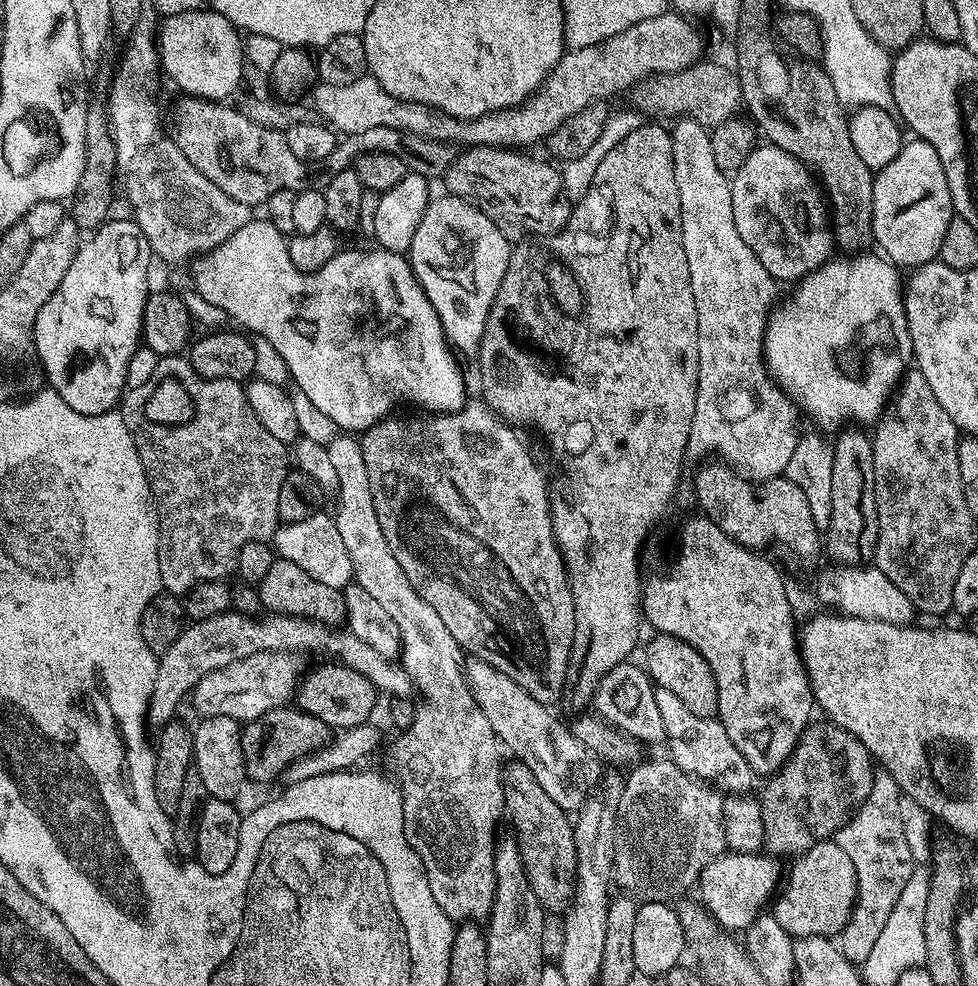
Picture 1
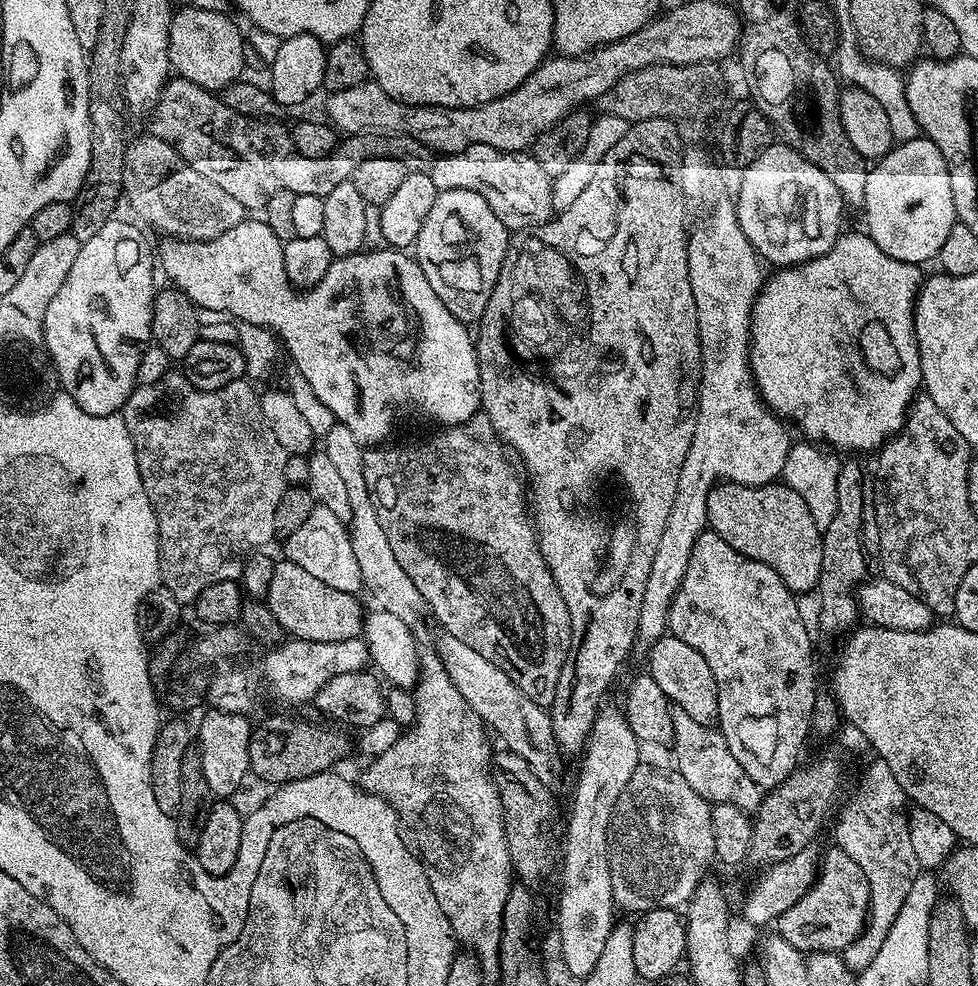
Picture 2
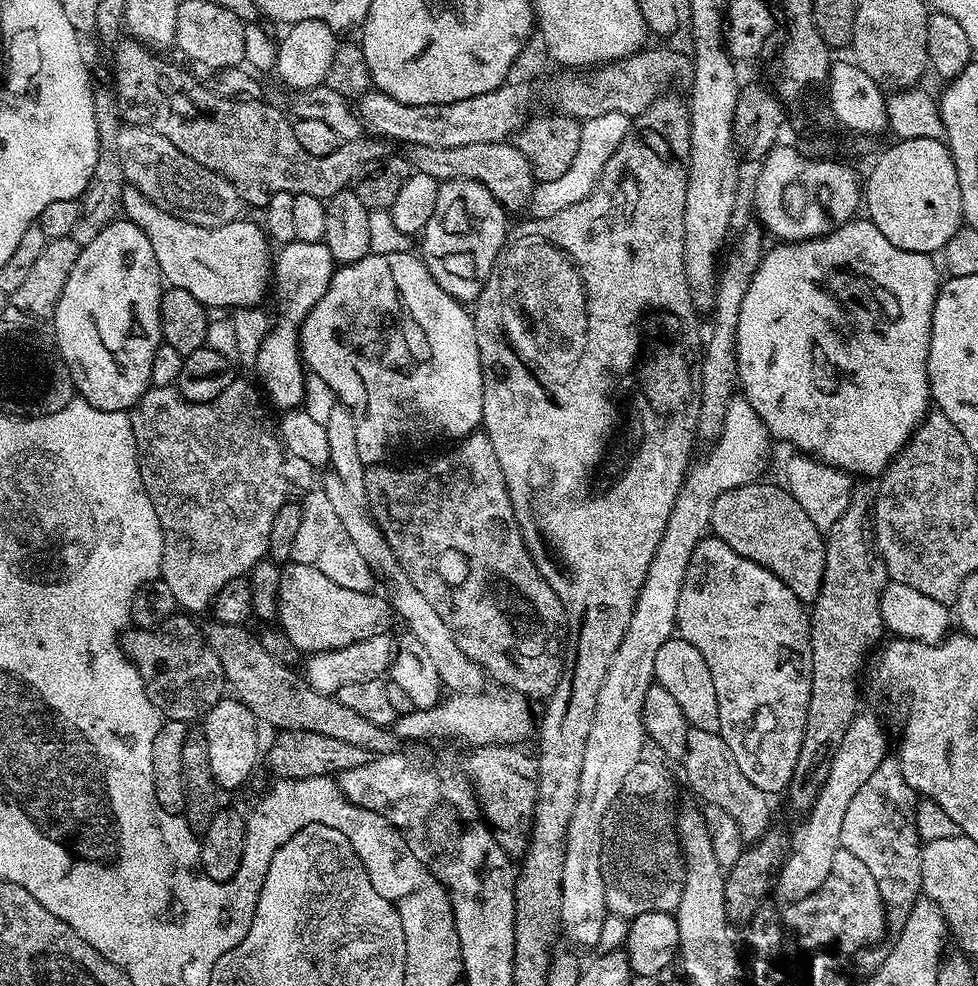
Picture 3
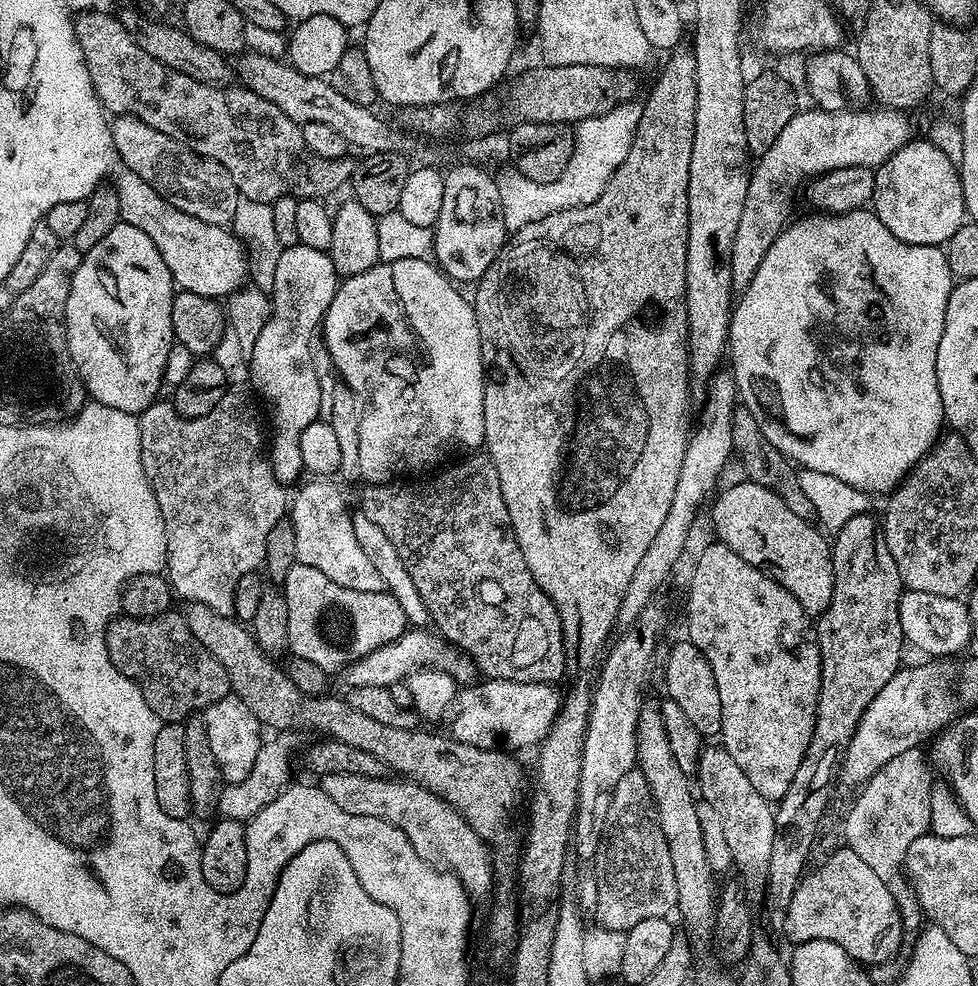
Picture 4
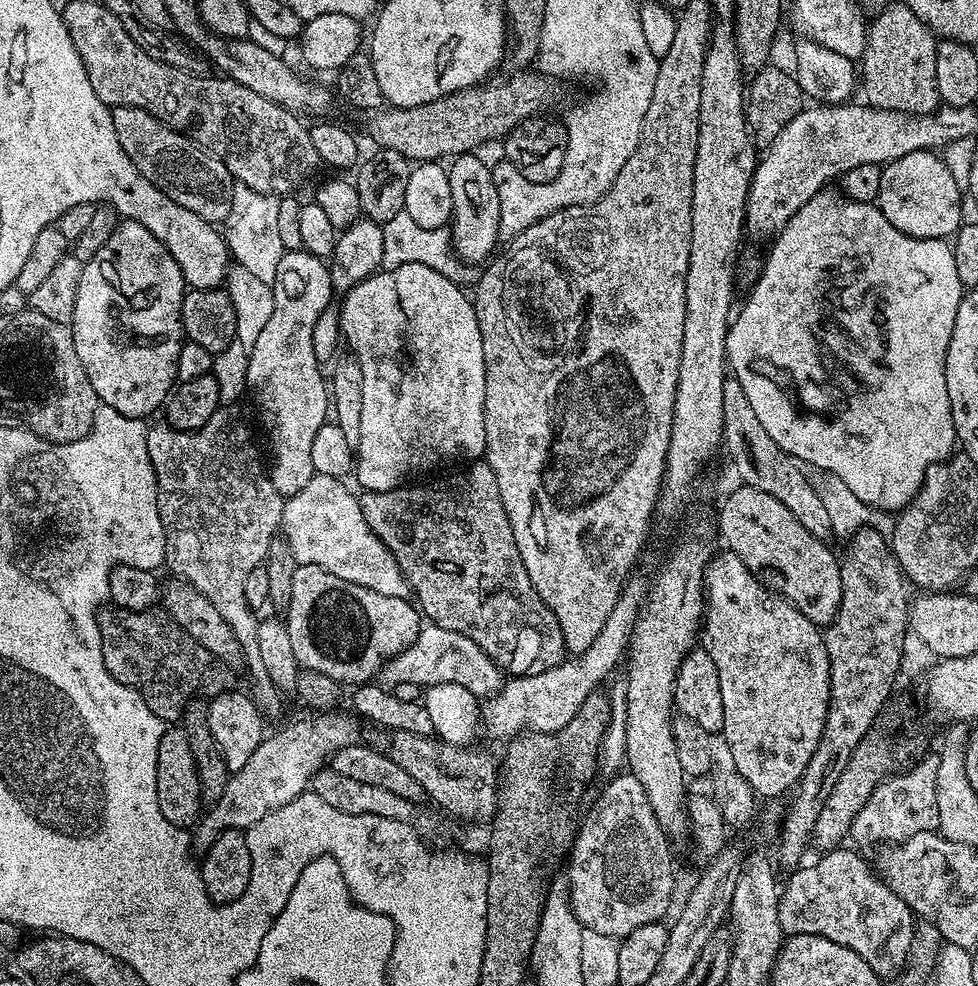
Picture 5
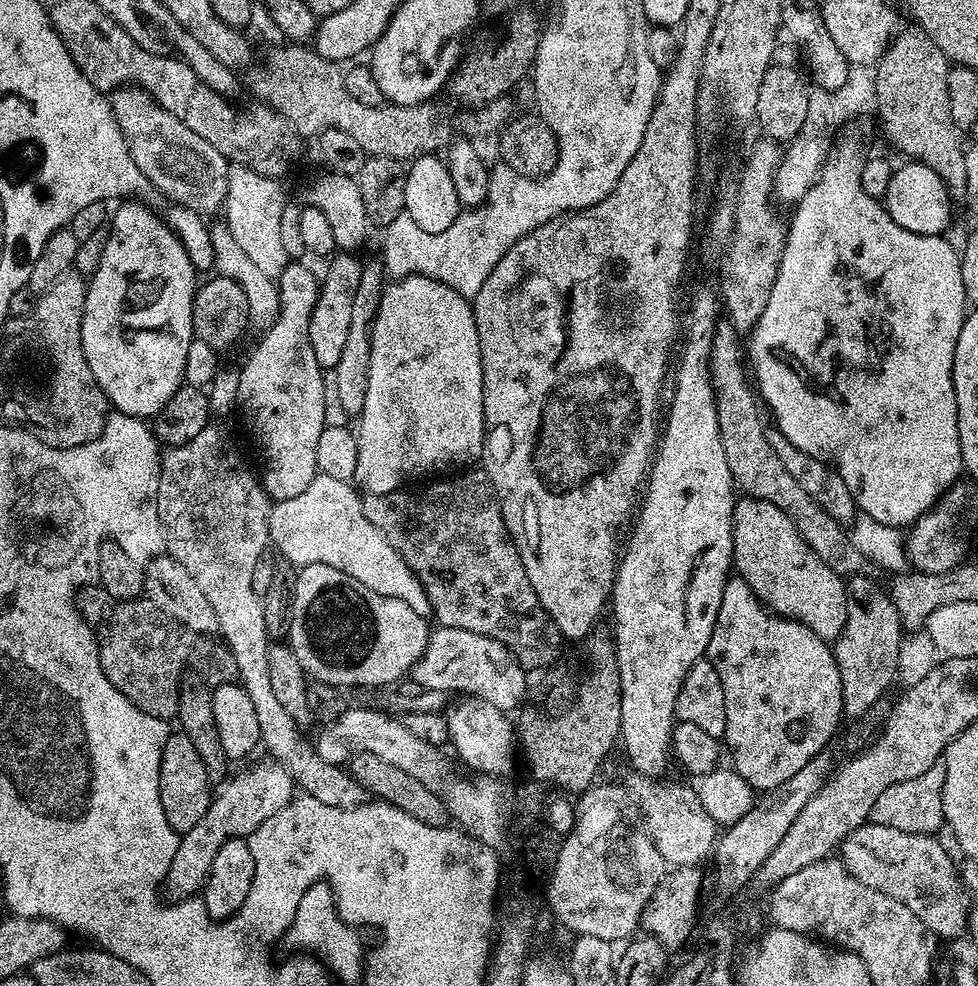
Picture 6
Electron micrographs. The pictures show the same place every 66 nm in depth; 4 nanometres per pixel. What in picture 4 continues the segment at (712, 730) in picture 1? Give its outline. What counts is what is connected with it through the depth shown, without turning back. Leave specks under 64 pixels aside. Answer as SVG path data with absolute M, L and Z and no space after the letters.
M722 746L705 747L701 751L694 780L698 785L699 799L714 806L714 811L722 817L722 827L726 833L726 843L732 851L735 871L740 871L748 879L749 889L763 889L768 882L770 850L774 846L776 814L773 805L765 796L758 794L758 790L754 790L750 778L742 774L742 766L738 766L738 762L734 762L734 758L730 758L730 754Z

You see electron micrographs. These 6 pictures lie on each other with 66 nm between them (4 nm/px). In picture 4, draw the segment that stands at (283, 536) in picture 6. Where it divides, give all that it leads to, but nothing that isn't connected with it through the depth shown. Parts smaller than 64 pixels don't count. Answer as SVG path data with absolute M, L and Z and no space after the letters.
M312 478L309 484L296 496L292 504L290 519L294 526L294 542L298 546L296 558L299 563L322 570L326 578L338 582L338 586L350 586L350 590L367 592L385 591L382 574L374 568L374 562L366 556L354 534L352 512L340 493L340 488L328 478Z

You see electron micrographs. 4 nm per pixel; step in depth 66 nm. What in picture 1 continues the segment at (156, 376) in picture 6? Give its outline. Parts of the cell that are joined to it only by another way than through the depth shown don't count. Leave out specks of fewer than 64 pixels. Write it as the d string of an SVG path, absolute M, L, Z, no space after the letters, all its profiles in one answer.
M125 218L125 220L109 219L100 225L91 233L92 236L81 243L78 254L74 258L74 262L70 262L70 270L66 270L66 274L62 278L62 282L58 285L58 290L54 290L54 294L50 294L50 298L46 298L46 306L42 306L42 310L38 310L38 318L34 322L34 342L36 343L36 357L40 360L40 365L44 367L44 379L47 387L55 390L62 398L62 402L66 402L66 406L70 406L70 410L74 410L83 416L97 416L98 414L106 414L113 411L121 403L122 397L126 392L126 366L130 366L130 358L134 354L134 350L141 347L142 337L142 318L144 317L144 307L148 301L148 293L150 285L148 285L148 267L154 264L152 255L152 247L146 242L146 234L142 234L142 230L136 225L135 220Z

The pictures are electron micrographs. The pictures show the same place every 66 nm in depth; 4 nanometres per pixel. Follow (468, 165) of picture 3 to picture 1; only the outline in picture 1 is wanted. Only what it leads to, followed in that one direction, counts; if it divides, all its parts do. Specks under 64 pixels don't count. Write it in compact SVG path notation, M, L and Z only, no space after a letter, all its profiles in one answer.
M465 147L444 171L443 191L478 206L510 242L552 236L568 225L573 201L564 191L562 172L555 163L524 155L528 154L511 148Z

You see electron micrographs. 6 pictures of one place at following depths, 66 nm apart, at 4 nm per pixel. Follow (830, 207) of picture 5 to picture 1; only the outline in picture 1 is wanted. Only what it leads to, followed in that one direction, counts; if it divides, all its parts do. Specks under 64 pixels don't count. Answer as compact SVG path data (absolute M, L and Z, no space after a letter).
M844 254L841 260L827 259L793 287L796 289L784 305L773 307L764 331L764 365L769 376L796 403L797 409L820 428L839 429L845 422L875 425L912 360L901 273L883 255L864 255L868 254Z

